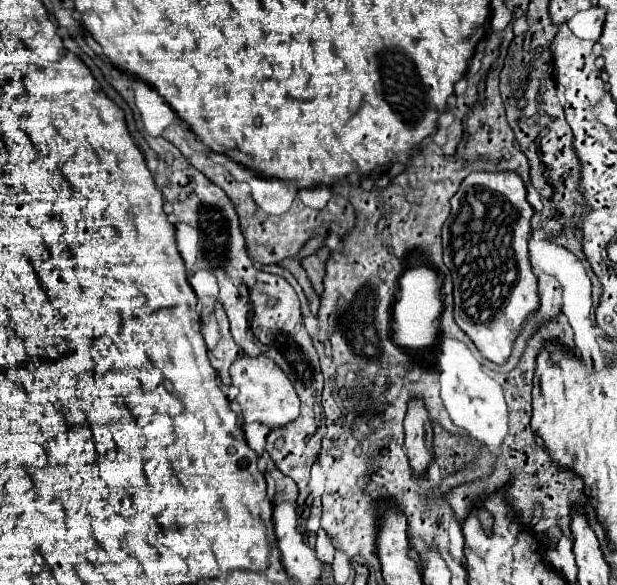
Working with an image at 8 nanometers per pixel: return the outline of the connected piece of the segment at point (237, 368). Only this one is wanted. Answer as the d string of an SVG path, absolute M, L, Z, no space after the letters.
M243 356L235 360L231 364L231 380L233 380L233 386L239 388L237 404L241 406L241 414L245 422L261 422L275 428L275 426L285 426L299 416L297 392L291 380L285 376L285 372L271 358Z

